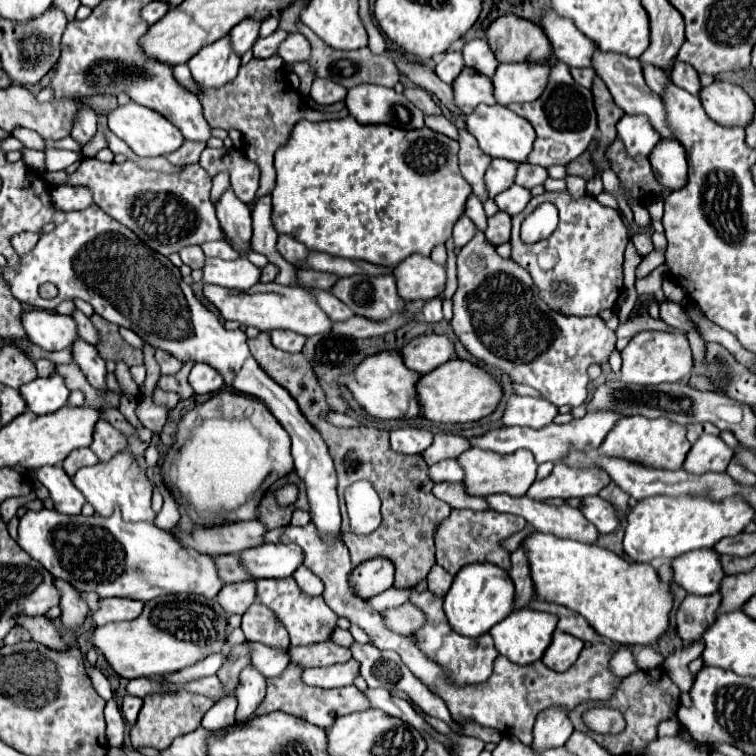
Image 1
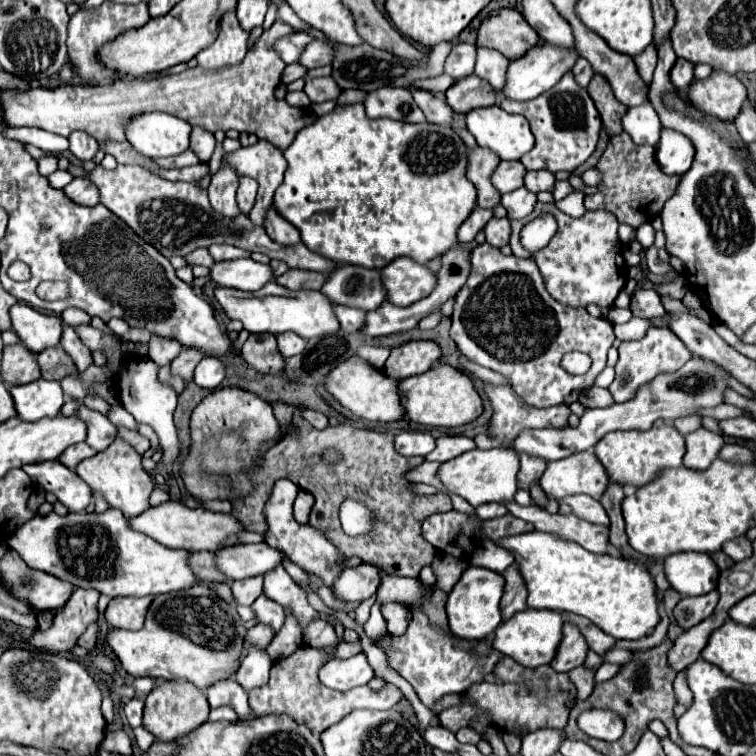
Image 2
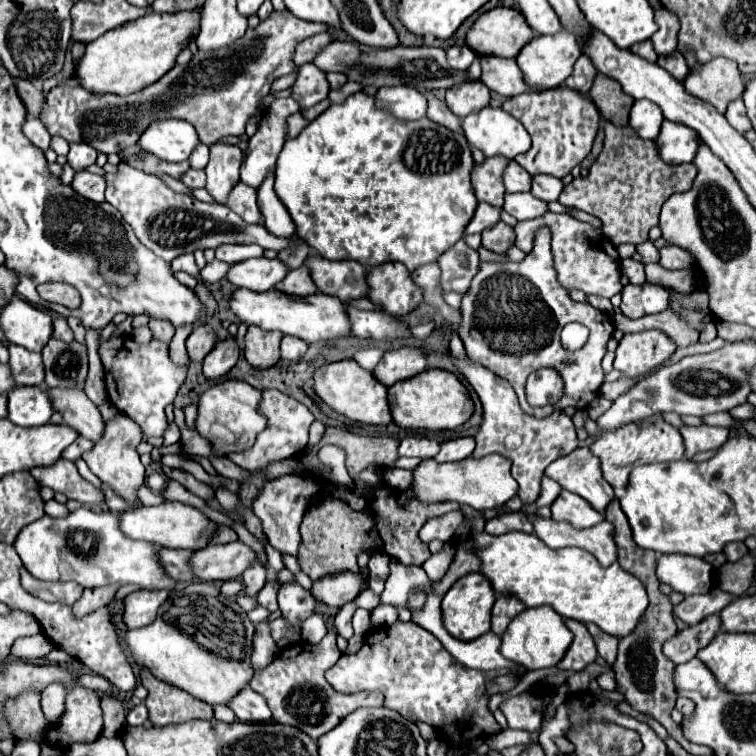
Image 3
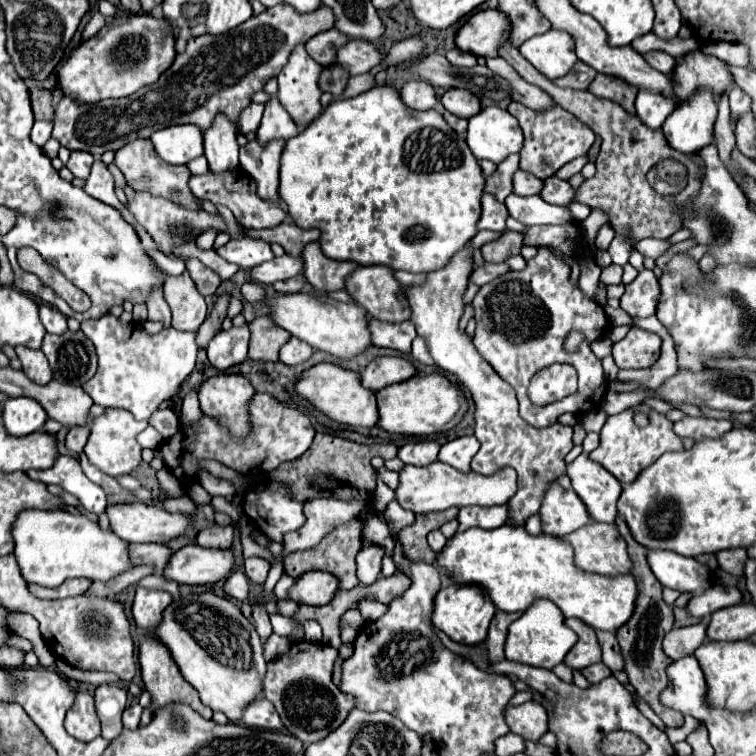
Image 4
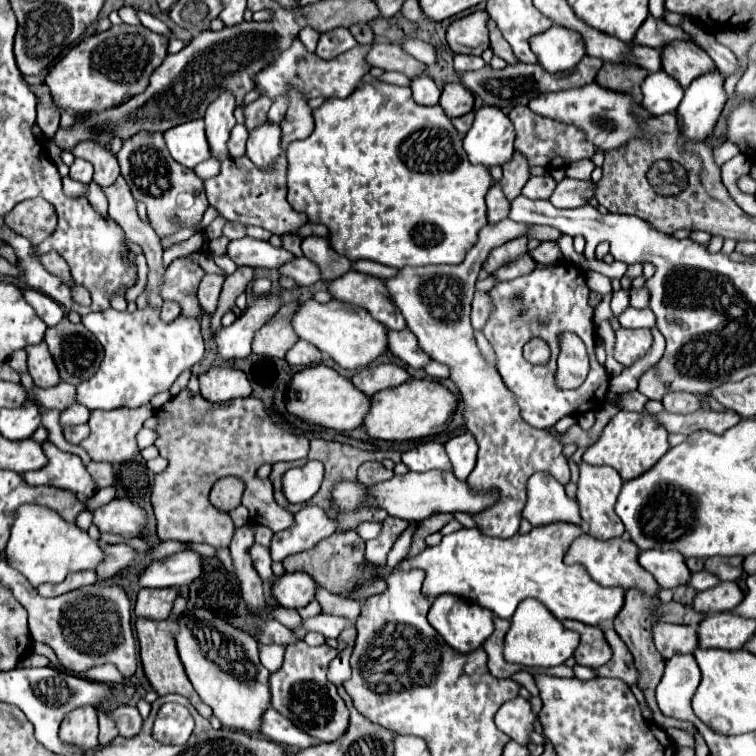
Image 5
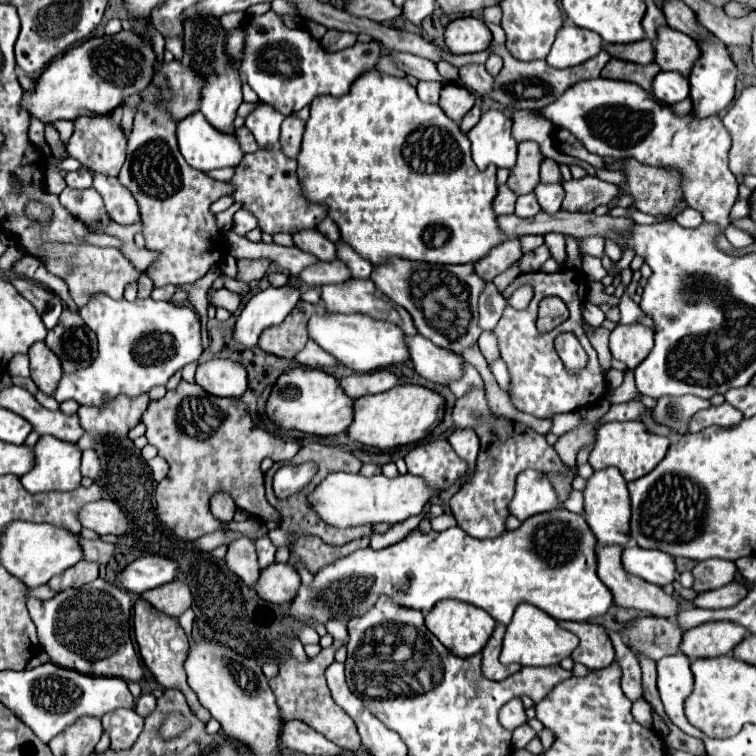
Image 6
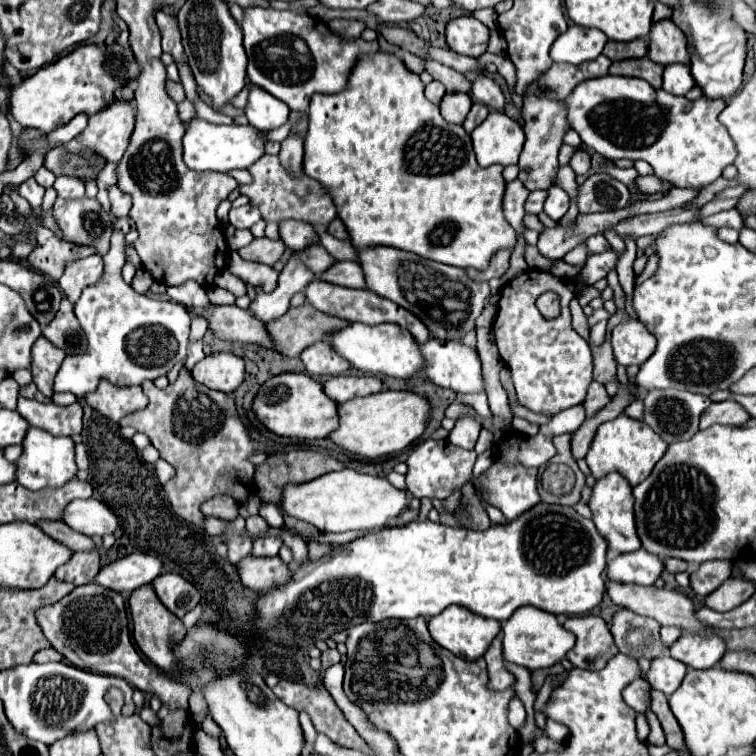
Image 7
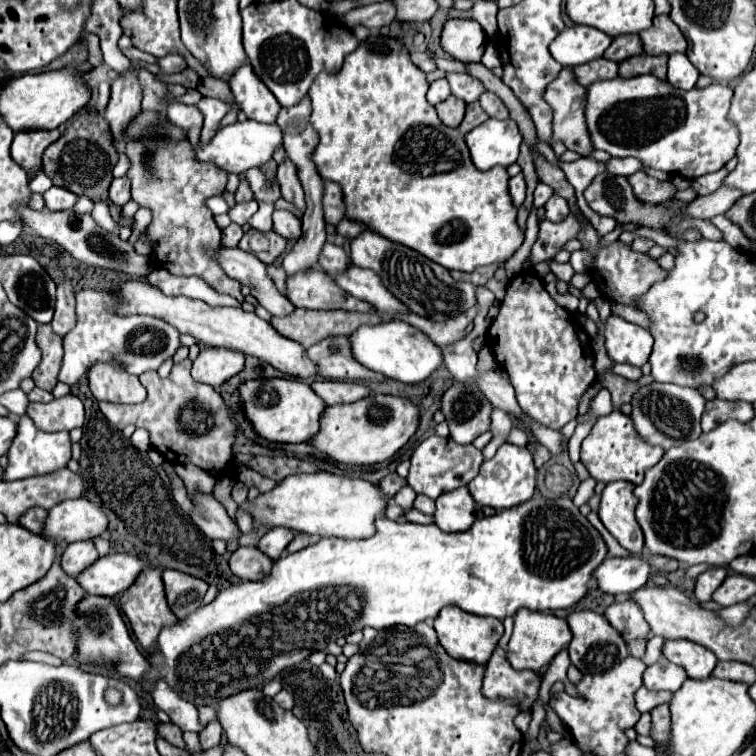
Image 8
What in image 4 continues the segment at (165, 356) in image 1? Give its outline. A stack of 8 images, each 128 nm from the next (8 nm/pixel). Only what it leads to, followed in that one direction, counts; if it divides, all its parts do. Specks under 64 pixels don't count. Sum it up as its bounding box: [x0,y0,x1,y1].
[146,284,170,328]

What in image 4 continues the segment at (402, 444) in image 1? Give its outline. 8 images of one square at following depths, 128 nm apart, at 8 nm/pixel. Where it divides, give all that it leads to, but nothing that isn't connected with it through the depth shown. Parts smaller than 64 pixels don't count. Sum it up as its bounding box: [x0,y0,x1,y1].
[398,440,440,466]

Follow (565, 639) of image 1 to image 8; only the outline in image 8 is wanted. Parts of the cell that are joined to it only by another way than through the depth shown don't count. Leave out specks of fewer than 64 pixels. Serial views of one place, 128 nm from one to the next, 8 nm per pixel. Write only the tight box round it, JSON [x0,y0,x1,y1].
[568,610,628,674]

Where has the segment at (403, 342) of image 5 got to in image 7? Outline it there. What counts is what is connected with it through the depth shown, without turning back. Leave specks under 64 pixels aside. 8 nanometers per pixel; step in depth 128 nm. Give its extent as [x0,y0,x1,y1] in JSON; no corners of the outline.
[422,340,486,392]

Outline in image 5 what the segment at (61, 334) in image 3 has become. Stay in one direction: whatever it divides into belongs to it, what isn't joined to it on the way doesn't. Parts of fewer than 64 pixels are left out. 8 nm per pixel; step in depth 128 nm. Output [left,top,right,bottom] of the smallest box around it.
[22,288,64,326]

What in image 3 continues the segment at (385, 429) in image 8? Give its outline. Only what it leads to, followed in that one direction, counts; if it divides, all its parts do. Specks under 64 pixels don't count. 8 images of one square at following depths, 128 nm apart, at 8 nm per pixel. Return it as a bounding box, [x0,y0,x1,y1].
[388,370,474,430]

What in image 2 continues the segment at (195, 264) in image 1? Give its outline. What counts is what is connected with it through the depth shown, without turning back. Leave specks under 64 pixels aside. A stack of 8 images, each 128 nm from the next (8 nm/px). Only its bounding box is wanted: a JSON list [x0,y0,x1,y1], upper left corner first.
[186,248,214,266]

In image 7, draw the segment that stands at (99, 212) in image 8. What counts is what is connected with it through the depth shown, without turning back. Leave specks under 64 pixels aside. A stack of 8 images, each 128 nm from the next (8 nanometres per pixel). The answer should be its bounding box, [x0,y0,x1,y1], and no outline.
[54,164,190,398]

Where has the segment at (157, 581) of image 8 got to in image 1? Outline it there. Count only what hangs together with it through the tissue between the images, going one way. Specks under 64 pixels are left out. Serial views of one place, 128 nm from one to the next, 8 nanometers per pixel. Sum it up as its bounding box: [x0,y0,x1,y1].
[130,692,214,750]

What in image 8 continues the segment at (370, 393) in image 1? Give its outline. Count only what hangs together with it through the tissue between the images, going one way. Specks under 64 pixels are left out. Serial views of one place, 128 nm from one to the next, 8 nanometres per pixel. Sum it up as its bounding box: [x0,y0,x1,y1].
[238,378,326,444]

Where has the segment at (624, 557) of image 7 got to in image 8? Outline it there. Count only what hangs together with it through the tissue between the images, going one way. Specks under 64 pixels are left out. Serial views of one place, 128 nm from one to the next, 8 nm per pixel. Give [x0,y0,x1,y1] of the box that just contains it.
[594,556,650,594]

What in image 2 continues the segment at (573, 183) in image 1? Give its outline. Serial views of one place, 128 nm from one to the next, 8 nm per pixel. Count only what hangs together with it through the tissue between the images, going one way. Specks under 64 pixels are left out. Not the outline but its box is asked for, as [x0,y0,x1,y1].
[555,190,586,218]

